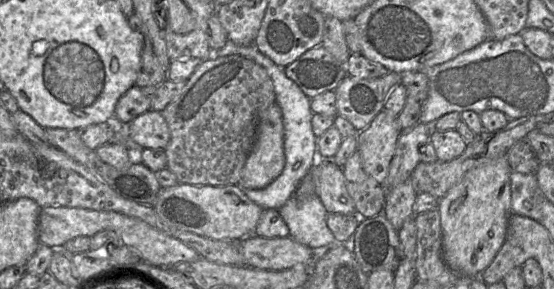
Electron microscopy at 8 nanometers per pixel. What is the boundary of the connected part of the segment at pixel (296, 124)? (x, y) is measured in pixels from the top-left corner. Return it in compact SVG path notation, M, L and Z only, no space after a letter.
M259 50L252 51L256 53L240 53L240 55L264 67L272 79L276 95L275 102L282 111L285 166L282 173L267 187L263 189L243 189L243 191L263 209L272 208L279 210L293 196L301 180L319 160L317 137L313 133L311 123L314 113L311 110L311 99L303 93L294 81L285 75L285 67L278 66Z

